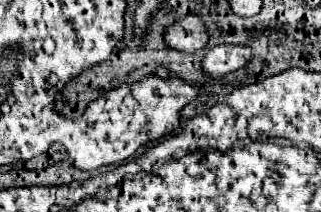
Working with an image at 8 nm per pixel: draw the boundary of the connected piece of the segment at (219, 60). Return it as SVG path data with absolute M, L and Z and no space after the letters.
M217 45L207 51L201 65L203 65L205 73L209 73L213 77L221 77L225 73L245 67L251 61L251 55L253 55L253 51L243 45Z

